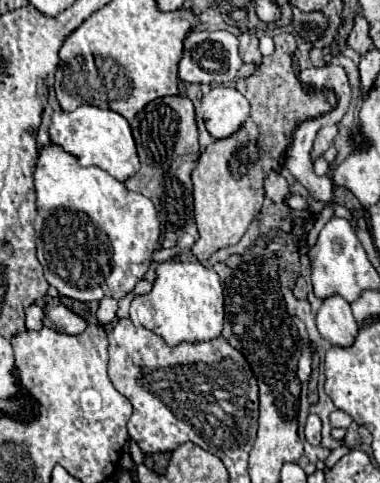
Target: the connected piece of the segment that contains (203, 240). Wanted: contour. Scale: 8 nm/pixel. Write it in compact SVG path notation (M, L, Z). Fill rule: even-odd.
M287 32L275 36L275 52L263 60L255 74L245 80L237 80L235 88L251 104L249 116L237 132L209 144L199 156L199 164L191 174L195 220L201 236L191 252L199 262L207 260L219 248L237 244L241 240L251 220L263 206L263 182L271 170L279 168L279 160L291 142L293 130L299 126L299 122L329 112L337 102L331 90L309 92L305 86L301 86L291 66L291 52L295 52L295 36Z

